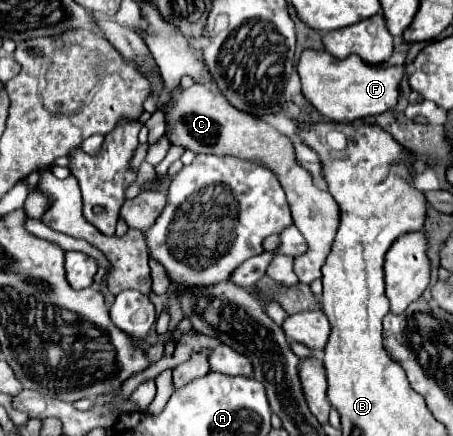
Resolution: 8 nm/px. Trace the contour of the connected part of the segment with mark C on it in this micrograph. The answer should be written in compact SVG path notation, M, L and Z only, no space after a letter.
M194 84L188 90L176 88L172 94L174 106L166 110L168 120L168 134L172 144L182 144L184 148L192 152L206 152L206 154L218 154L218 156L238 156L246 160L262 162L264 166L270 166L274 174L278 174L278 180L282 182L282 188L286 192L292 220L302 232L302 236L308 242L308 250L294 258L294 272L300 278L302 284L312 284L318 280L322 262L326 254L330 252L330 242L334 240L334 230L338 228L338 204L330 196L328 190L320 190L312 176L296 162L292 140L284 134L280 134L276 128L266 124L264 120L246 114L238 108L230 108L230 102L222 98L222 94L214 94L204 84Z

